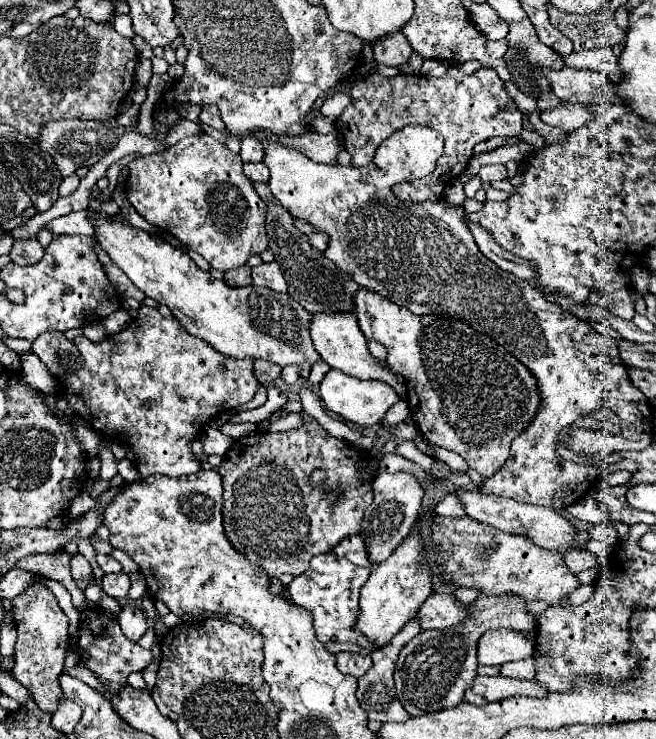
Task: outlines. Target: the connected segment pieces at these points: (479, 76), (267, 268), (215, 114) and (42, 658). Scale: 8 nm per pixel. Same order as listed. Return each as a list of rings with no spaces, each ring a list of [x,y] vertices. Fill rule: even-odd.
[[[450,67],[442,77],[426,75],[396,75],[384,77],[378,73],[366,79],[352,81],[352,87],[340,87],[352,95],[352,103],[336,119],[338,133],[344,139],[346,151],[352,155],[354,167],[364,167],[374,159],[378,145],[406,125],[426,125],[436,129],[444,137],[444,155],[438,159],[436,169],[422,177],[422,181],[398,183],[392,193],[400,201],[424,203],[440,201],[446,183],[466,171],[472,157],[472,147],[488,137],[518,137],[522,131],[522,113],[514,99],[506,93],[504,81],[494,69],[478,69],[472,75],[464,75],[456,67]]]
[[[276,261],[260,263],[258,267],[252,267],[252,283],[256,287],[268,287],[268,289],[274,289],[278,293],[286,293],[286,289],[288,289],[284,275],[282,275]]]
[[[206,105],[206,107],[202,107],[200,121],[202,121],[204,125],[210,125],[210,127],[218,129],[218,131],[224,131],[224,129],[226,129],[226,125],[224,125],[222,119],[220,119],[220,111],[218,111],[216,105]]]
[[[30,585],[12,603],[14,603],[14,625],[18,631],[12,673],[32,693],[36,705],[44,713],[54,715],[62,697],[58,675],[61,675],[64,669],[64,655],[70,639],[68,635],[70,621],[66,613],[60,609],[58,599],[44,585]]]

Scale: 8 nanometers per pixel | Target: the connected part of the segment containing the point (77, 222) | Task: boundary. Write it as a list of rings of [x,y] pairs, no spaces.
[[[78,211],[78,213],[70,213],[58,219],[52,219],[50,223],[46,223],[46,227],[52,231],[52,235],[94,235],[94,227],[86,217],[86,211]]]

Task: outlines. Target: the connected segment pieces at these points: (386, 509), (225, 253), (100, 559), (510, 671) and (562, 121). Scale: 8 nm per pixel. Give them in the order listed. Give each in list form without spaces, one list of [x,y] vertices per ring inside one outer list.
[[[380,471],[374,481],[374,501],[364,513],[362,521],[362,533],[364,541],[368,541],[368,551],[372,557],[372,563],[380,563],[392,555],[392,551],[398,547],[398,543],[408,535],[410,527],[414,525],[420,503],[422,503],[422,487],[410,473],[386,473]]]
[[[208,133],[186,137],[162,153],[138,157],[128,163],[128,169],[130,173],[124,191],[136,211],[152,225],[170,231],[170,235],[174,235],[178,241],[200,253],[214,269],[236,269],[244,265],[250,255],[262,253],[268,247],[268,237],[264,229],[266,203],[252,187],[252,181],[242,173],[240,155],[232,153],[226,145],[218,143]]]
[[[96,555],[96,563],[100,565],[100,569],[104,573],[118,573],[118,571],[122,571],[122,565],[118,561],[114,561],[110,555]]]
[[[526,659],[526,661],[516,661],[516,663],[506,663],[502,665],[504,677],[516,677],[516,679],[532,679],[536,673],[536,661]]]
[[[563,102],[553,110],[541,112],[540,118],[544,123],[570,133],[580,125],[584,125],[584,121],[594,117],[594,113],[590,113],[590,107],[592,105]]]

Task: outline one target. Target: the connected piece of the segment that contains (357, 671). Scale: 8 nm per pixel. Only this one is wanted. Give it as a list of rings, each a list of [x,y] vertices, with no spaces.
[[[338,653],[336,659],[338,659],[338,669],[356,679],[360,679],[372,667],[372,657],[362,653]]]

